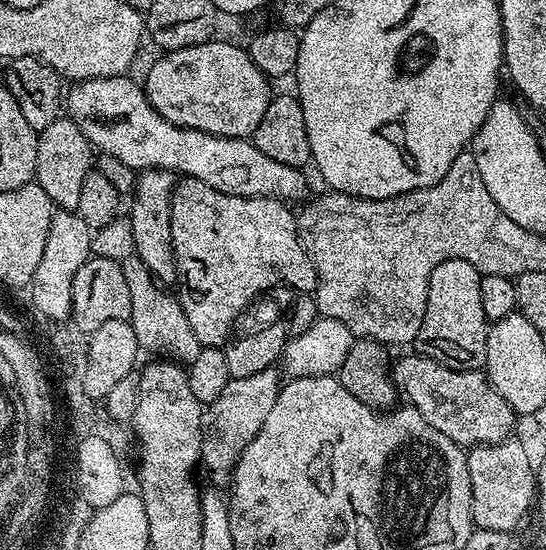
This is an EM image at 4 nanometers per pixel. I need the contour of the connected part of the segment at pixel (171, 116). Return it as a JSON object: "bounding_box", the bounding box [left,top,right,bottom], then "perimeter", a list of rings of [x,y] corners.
{"bounding_box":[142,38,274,138],"perimeter":[[[213,38],[198,46],[161,55],[161,60],[153,62],[148,77],[142,80],[142,87],[150,106],[154,106],[154,110],[162,114],[166,122],[174,122],[174,126],[202,130],[206,134],[218,134],[226,138],[248,138],[258,122],[262,122],[262,114],[266,114],[266,106],[272,101],[274,92],[268,89],[269,77],[264,76],[258,66],[254,66],[247,47],[240,45],[239,48],[228,40],[220,39]]]}

